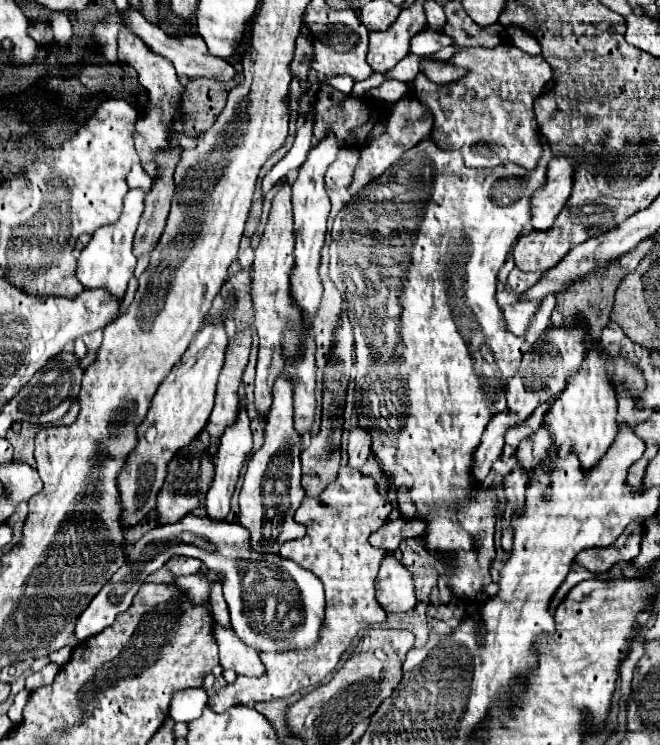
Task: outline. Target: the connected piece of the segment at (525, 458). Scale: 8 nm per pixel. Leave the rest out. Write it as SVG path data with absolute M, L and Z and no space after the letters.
M540 427L530 439L522 441L518 451L516 451L516 459L520 465L524 465L526 473L530 477L534 477L534 471L538 465L542 465L548 459L548 451L550 451L550 437L548 431L544 427Z

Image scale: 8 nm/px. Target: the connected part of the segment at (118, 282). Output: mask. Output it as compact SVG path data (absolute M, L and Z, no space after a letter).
M128 191L128 195L124 197L124 211L122 211L120 219L116 223L104 225L94 231L92 241L84 247L84 251L78 259L76 275L84 287L88 287L88 289L102 287L102 289L110 291L110 295L118 295L120 299L124 297L128 279L132 277L134 267L136 267L136 257L132 255L132 237L138 227L142 211L144 211L144 191Z

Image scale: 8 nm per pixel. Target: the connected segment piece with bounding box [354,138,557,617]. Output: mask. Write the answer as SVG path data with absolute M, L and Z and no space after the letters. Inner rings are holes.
M543 138L542 139L542 154L540 155L540 159L538 159L538 165L534 167L534 171L526 171L524 167L518 167L518 165L514 165L514 163L508 163L504 169L502 167L490 167L490 169L468 169L464 163L462 163L462 159L458 157L458 153L446 153L446 151L442 151L440 147L436 147L436 143L432 141L432 139L424 139L422 143L418 143L416 147L414 147L414 155L422 155L422 159L426 159L426 167L422 169L422 171L416 171L416 177L414 179L418 179L416 183L418 183L418 189L420 189L420 193L422 193L422 187L426 187L426 183L430 183L430 193L424 193L424 197L422 197L422 207L420 207L420 211L422 211L422 217L420 217L420 225L418 225L418 235L414 239L415 248L412 251L412 259L410 259L410 267L408 267L408 287L404 289L404 293L400 295L400 303L402 303L402 323L400 323L400 327L398 327L398 343L396 345L384 345L384 347L380 347L378 345L378 349L374 349L376 345L372 345L372 337L368 337L366 339L366 335L364 335L364 331L356 325L354 327L354 333L356 333L356 347L368 347L370 345L370 349L364 349L364 351L358 351L356 353L356 393L370 393L370 399L368 401L364 401L364 397L362 397L362 411L360 413L372 413L372 415L364 415L364 417L360 417L358 419L358 425L362 425L370 435L376 435L376 433L380 433L380 435L376 435L374 437L374 443L372 443L372 453L374 453L374 457L380 461L380 465L382 465L382 475L384 475L384 479L386 479L386 491L398 491L398 489L402 489L402 497L406 499L406 493L410 493L410 489L414 491L414 497L408 497L410 501L414 499L414 505L416 505L416 511L418 511L418 517L426 523L426 529L424 529L424 547L426 547L426 551L434 557L434 559L438 559L444 567L446 567L446 577L448 577L448 581L450 581L450 589L452 589L452 593L454 593L454 599L458 601L456 603L456 607L462 607L464 609L464 615L466 617L476 617L478 615L478 609L480 609L480 601L478 601L478 595L482 595L484 593L484 587L488 585L488 583L492 583L492 577L490 577L490 565L492 565L492 561L494 561L494 557L496 557L496 549L494 549L494 527L496 527L496 521L498 521L498 517L496 517L496 509L498 509L498 495L496 495L496 485L484 485L484 483L478 483L476 479L474 479L474 473L472 473L472 465L474 465L474 451L478 449L478 443L480 443L480 437L482 437L482 433L484 433L484 429L486 429L486 425L490 423L490 419L496 415L496 413L500 413L500 411L504 411L506 409L506 379L510 379L512 375L514 375L514 371L518 371L518 363L520 363L520 359L522 359L522 355L526 353L526 351L530 351L532 349L532 343L534 343L534 339L538 339L540 335L542 335L545 329L548 327L550 323L550 317L555 309L556 306L556 296L555 295L548 295L542 303L540 303L540 307L532 320L533 325L531 325L523 337L516 337L514 333L510 333L508 329L506 329L506 325L504 325L504 319L502 319L502 311L500 311L500 307L498 307L498 303L496 303L496 277L498 277L498 271L500 271L500 267L504 265L504 259L506 259L506 255L510 253L510 249L512 249L512 245L516 243L516 239L520 237L520 233L522 233L522 229L524 229L524 225L526 223L530 223L530 199L532 199L532 195L534 195L534 191L538 191L538 189L542 189L544 185L546 185L546 171L548 171L548 163L550 163L550 157L554 157L554 153L550 153L550 145L548 145L548 141ZM400 341L406 341L406 359L402 359L402 351L400 351ZM470 343L484 343L484 347L486 347L486 343L490 343L488 345L488 373L486 373L486 369L484 369L484 373L476 367L476 361L474 361L474 357L472 357L472 351L470 351Z

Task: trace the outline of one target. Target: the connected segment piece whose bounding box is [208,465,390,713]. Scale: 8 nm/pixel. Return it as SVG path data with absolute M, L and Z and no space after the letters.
M342 467L338 479L326 487L320 499L304 499L298 507L294 519L308 527L306 537L298 541L286 541L280 547L280 555L296 561L300 567L318 575L326 591L326 625L322 639L316 647L306 651L282 651L282 653L262 653L262 663L266 667L264 677L238 677L236 683L220 689L216 697L210 697L208 705L216 713L224 713L232 705L254 705L258 701L286 699L292 693L318 685L330 675L342 653L352 645L358 633L366 627L378 625L386 619L382 605L376 601L374 579L384 559L380 549L368 543L368 537L384 523L390 515L388 497L380 497L374 489L374 481L360 471Z

